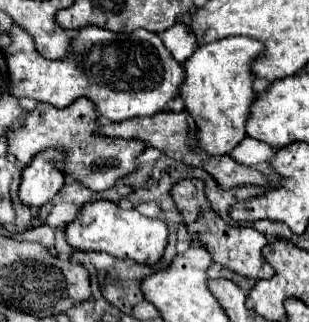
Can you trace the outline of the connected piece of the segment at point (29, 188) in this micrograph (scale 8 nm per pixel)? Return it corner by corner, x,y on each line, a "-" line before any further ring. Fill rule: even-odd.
48,148
36,154
30,166
24,168
20,184
20,200
26,206
40,208
58,194
66,178
66,174
56,166
58,162
62,162
62,158
66,158
62,150

